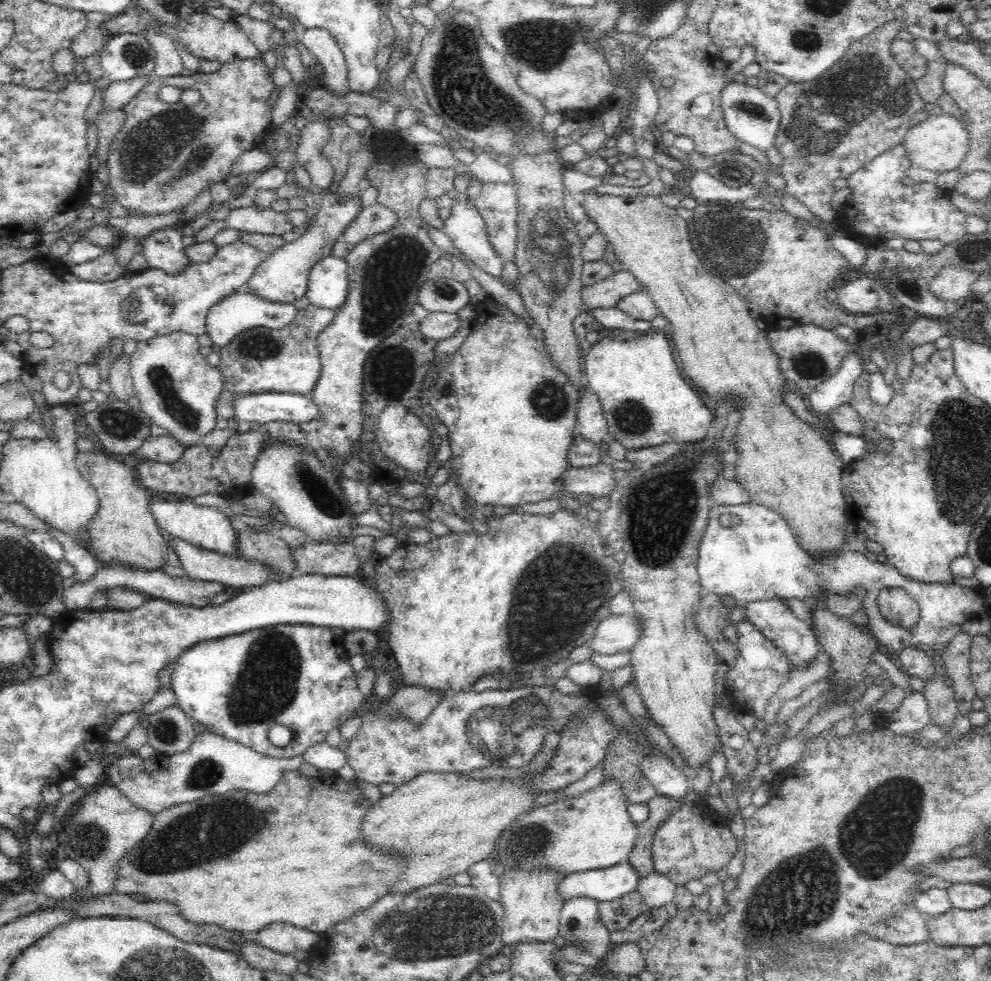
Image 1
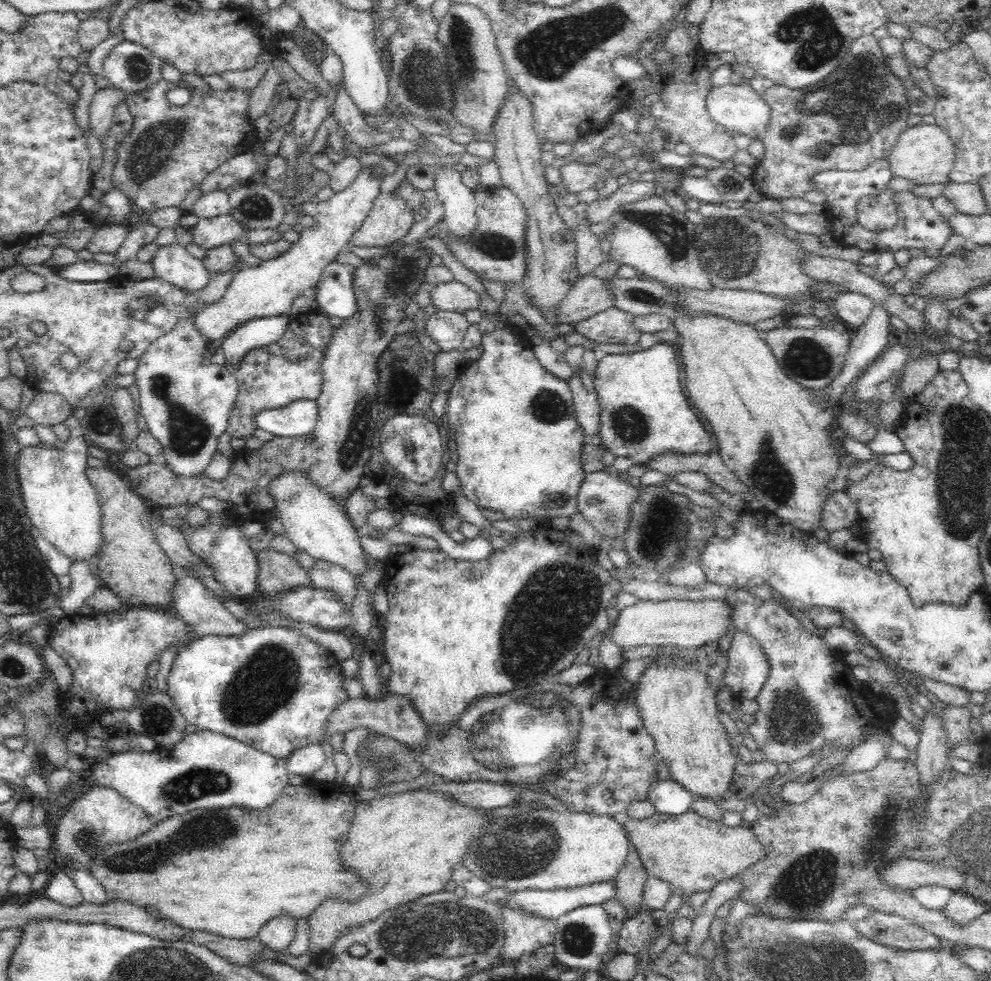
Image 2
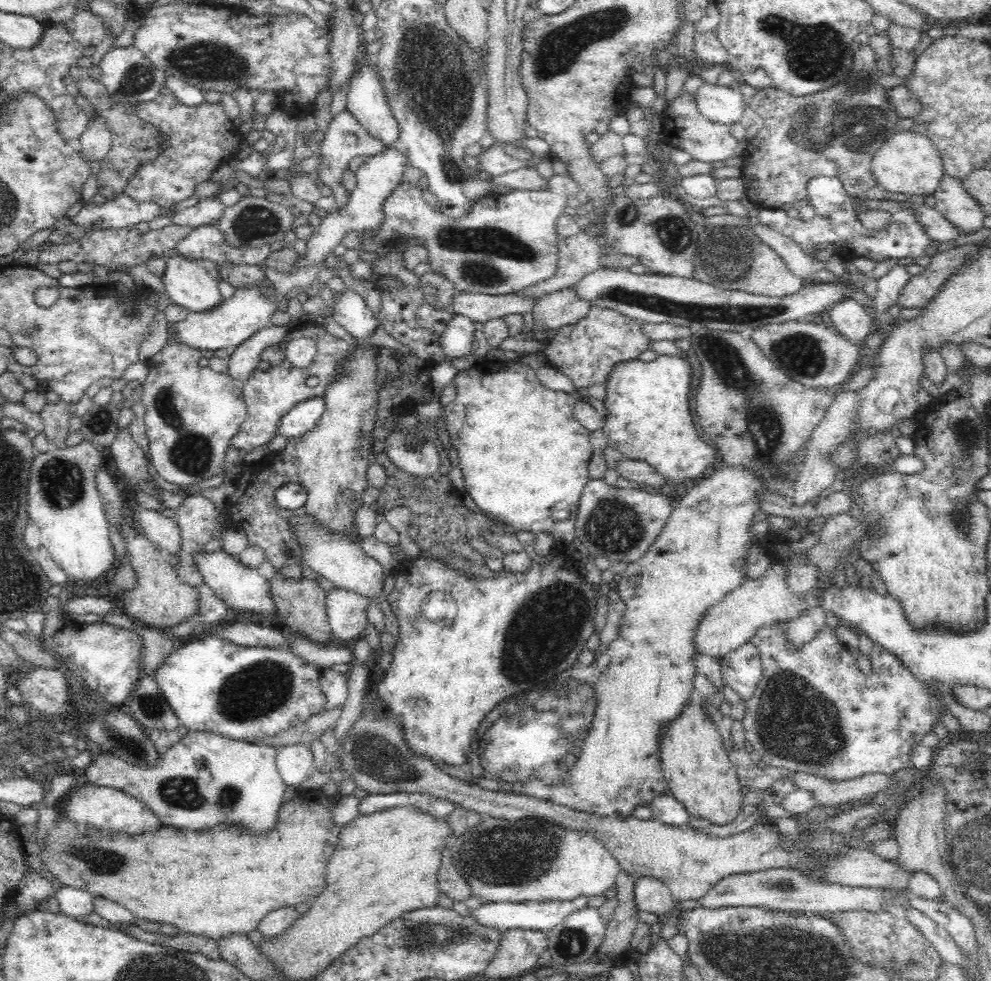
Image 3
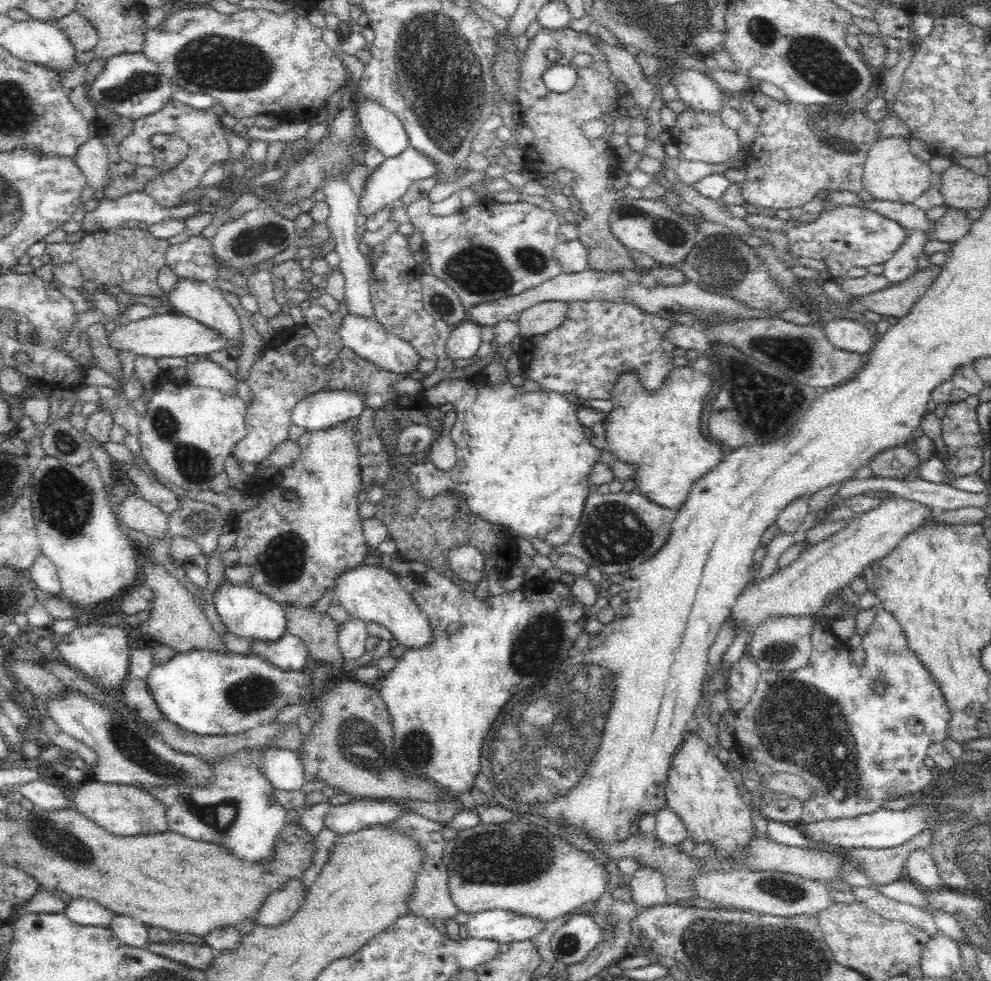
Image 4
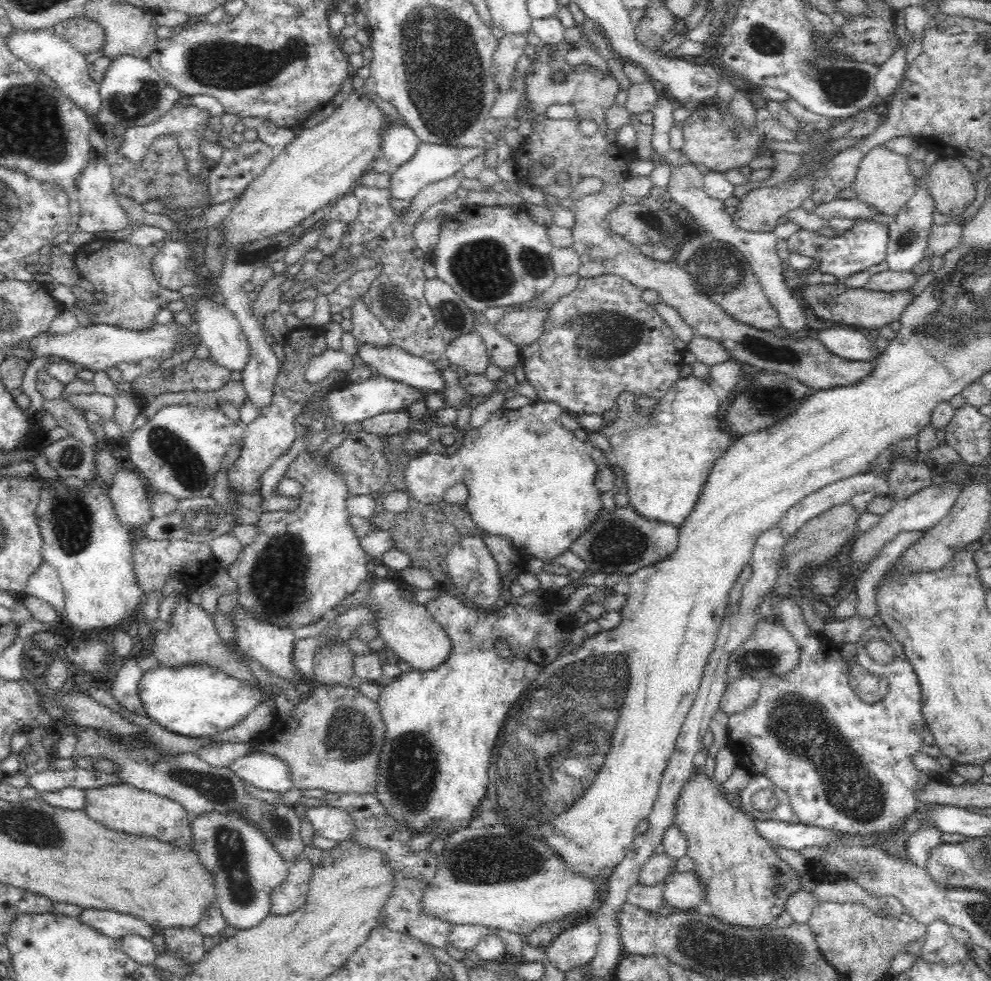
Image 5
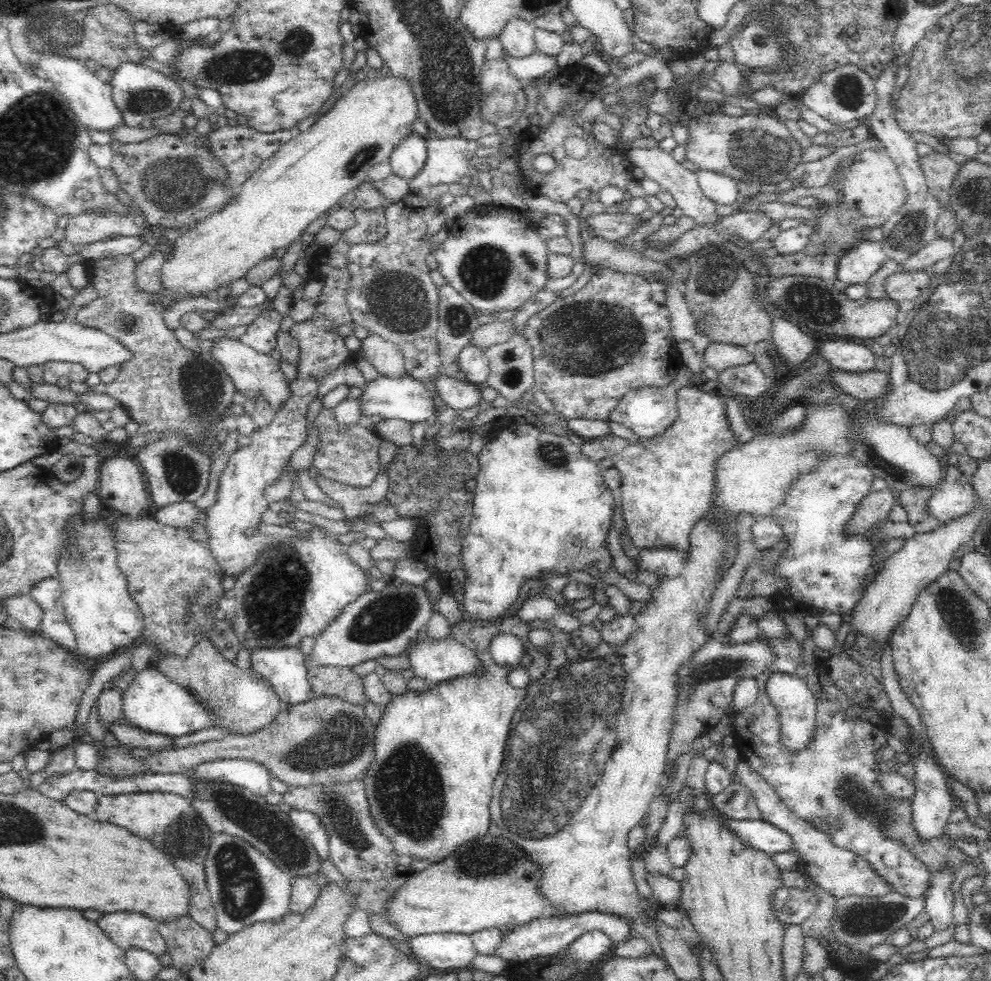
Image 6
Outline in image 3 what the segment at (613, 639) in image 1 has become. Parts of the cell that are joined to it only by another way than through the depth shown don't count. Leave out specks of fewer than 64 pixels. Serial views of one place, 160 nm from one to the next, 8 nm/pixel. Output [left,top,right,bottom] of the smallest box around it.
[694,562,821,657]

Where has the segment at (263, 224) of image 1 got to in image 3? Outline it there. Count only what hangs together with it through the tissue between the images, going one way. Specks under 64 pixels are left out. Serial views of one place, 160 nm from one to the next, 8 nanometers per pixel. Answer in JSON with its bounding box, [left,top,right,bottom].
[175,224,271,265]

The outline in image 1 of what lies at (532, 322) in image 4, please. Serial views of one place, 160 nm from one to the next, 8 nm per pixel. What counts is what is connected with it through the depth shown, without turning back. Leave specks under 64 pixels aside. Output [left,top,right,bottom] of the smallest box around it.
[582,268,643,312]

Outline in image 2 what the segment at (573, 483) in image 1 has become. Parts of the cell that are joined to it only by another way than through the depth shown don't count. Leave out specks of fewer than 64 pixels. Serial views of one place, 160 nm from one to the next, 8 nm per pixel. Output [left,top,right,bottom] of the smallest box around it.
[576,469,638,540]

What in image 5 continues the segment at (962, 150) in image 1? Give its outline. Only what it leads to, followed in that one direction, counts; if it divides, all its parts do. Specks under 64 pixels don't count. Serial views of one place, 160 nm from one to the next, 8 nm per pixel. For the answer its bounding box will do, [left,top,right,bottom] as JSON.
[852,145,918,215]

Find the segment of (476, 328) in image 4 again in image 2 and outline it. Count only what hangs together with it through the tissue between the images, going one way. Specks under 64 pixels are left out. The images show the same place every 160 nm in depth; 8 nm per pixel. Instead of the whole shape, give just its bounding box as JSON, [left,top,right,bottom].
[424,310,469,350]

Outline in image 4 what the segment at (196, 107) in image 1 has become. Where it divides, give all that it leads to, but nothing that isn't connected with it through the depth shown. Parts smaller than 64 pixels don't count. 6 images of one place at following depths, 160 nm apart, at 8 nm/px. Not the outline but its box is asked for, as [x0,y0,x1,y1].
[118,98,231,207]

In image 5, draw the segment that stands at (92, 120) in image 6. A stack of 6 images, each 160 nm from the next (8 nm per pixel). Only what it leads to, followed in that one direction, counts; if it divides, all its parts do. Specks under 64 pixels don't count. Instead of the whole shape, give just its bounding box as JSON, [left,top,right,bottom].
[4,28,100,114]

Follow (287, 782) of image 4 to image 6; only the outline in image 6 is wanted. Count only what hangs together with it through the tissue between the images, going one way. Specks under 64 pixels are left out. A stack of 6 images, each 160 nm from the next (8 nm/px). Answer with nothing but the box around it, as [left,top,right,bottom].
[189,759,274,797]

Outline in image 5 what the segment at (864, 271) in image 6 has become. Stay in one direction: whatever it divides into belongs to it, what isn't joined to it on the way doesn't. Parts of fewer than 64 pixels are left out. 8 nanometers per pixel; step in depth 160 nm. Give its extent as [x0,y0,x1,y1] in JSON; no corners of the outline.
[787,220,889,282]

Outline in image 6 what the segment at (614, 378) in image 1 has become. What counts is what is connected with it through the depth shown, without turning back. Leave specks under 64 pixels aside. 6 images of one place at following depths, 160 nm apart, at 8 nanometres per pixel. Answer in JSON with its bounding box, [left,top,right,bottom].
[601,382,738,552]

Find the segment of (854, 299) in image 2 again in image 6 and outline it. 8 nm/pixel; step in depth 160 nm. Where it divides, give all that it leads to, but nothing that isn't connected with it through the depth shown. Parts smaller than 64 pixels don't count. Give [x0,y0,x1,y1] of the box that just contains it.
[819,336,876,372]

